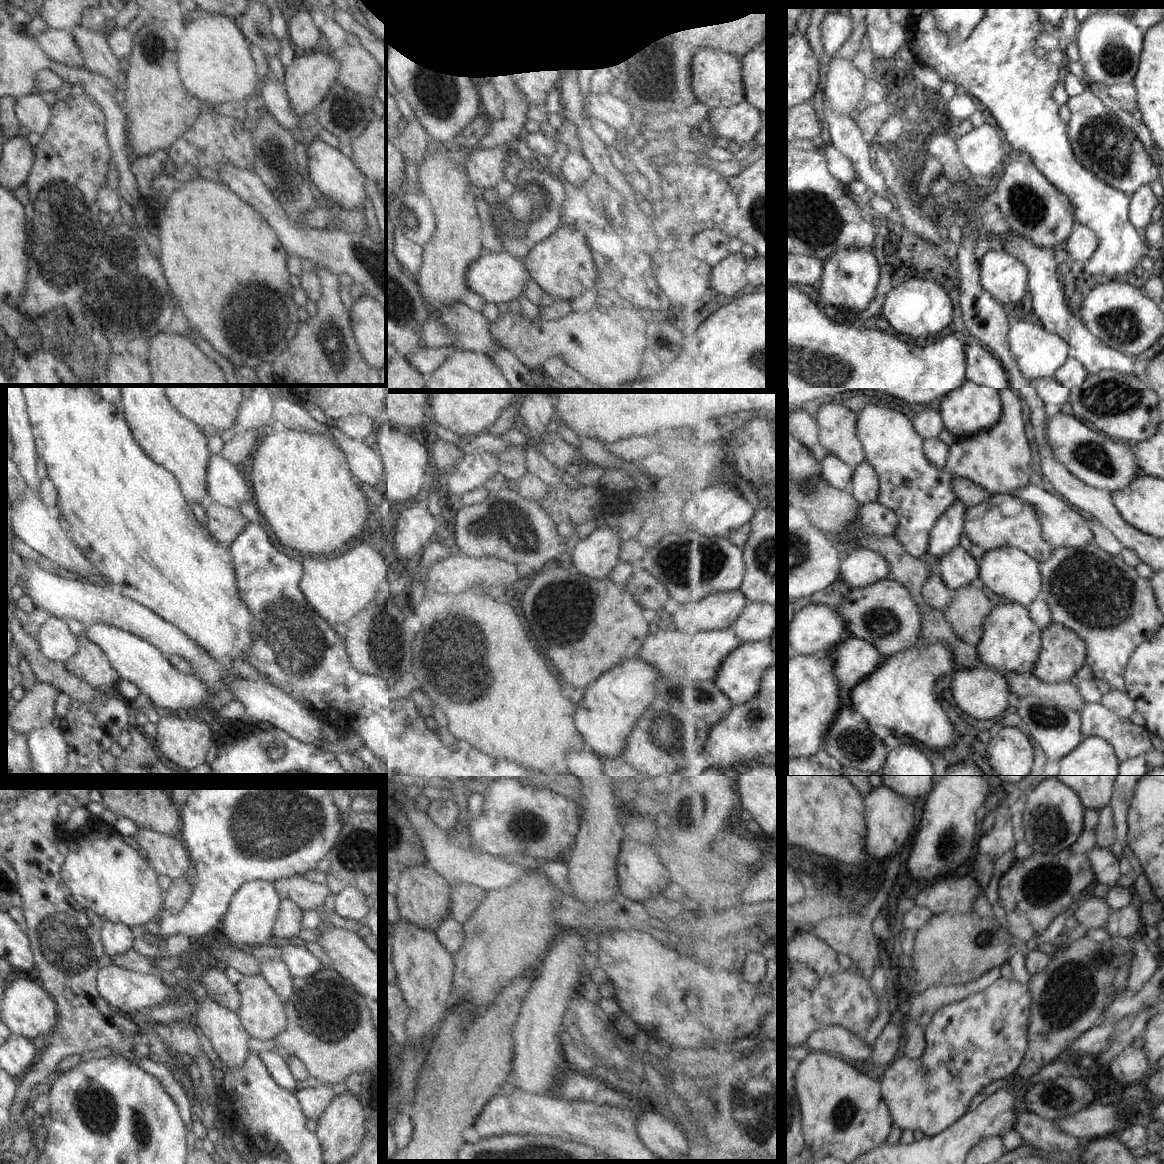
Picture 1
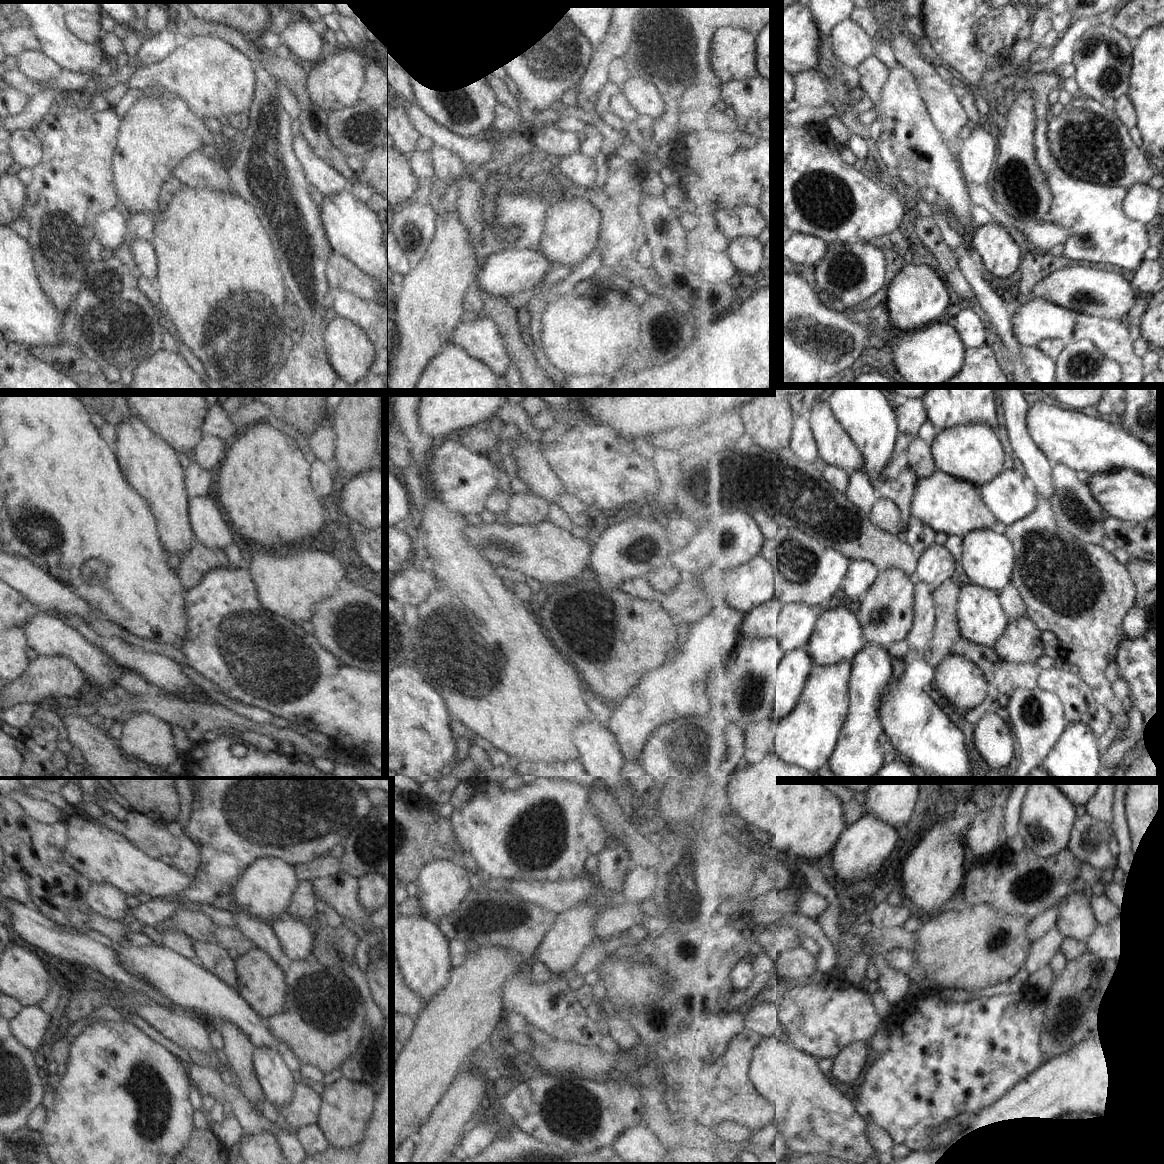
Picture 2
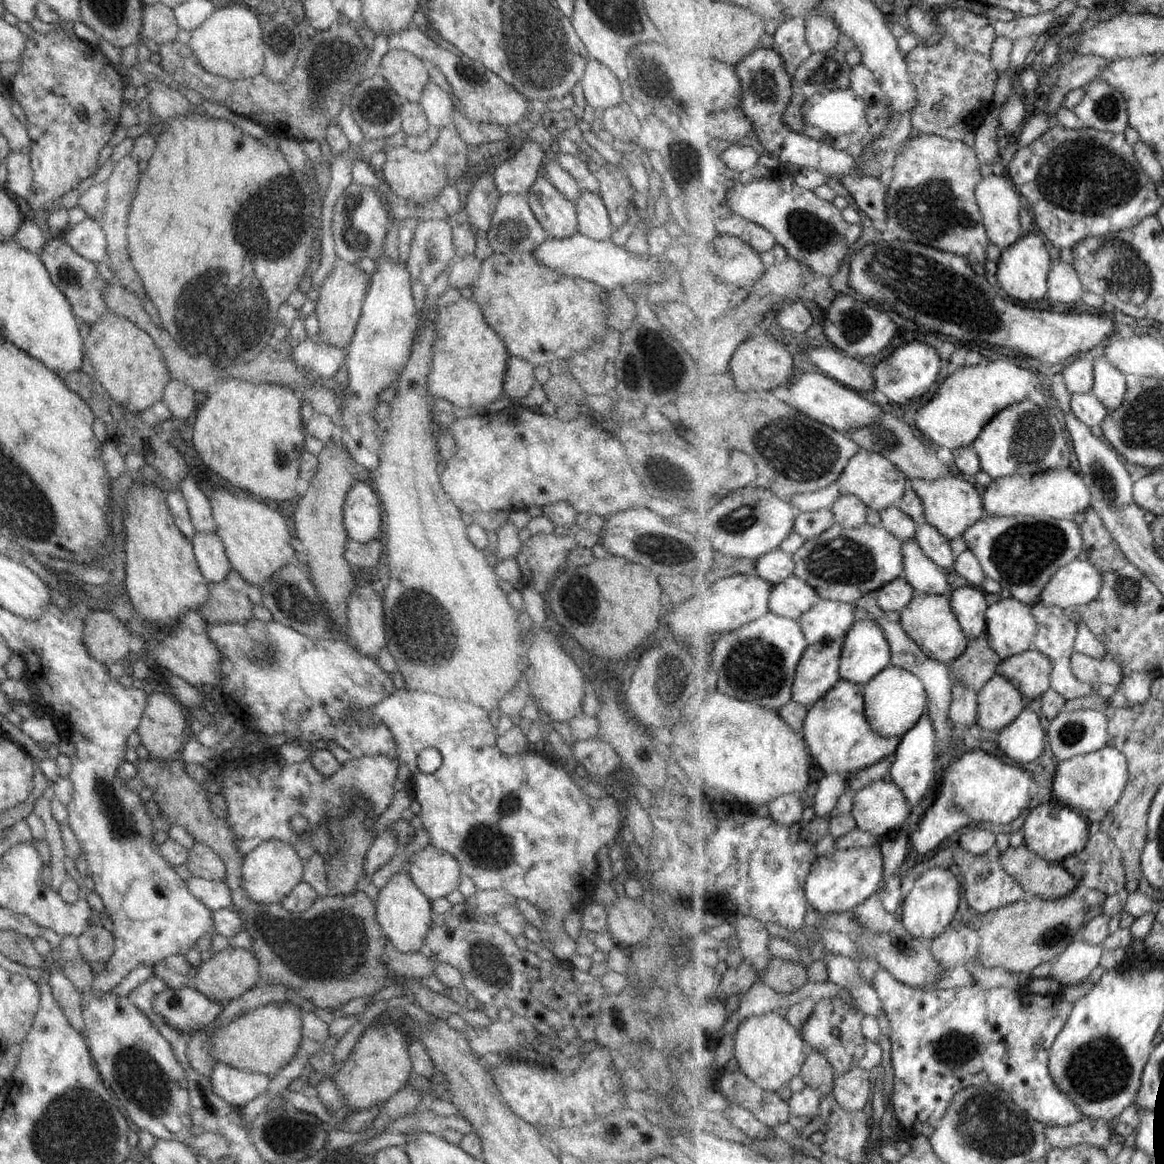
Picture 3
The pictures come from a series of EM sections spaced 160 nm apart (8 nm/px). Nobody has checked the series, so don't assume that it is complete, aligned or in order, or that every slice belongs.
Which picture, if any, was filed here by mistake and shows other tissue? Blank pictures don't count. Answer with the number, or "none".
none

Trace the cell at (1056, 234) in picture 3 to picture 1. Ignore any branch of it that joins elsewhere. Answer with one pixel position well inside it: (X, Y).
(1105, 147)

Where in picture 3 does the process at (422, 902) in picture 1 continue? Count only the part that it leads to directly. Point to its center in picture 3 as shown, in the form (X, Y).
(437, 874)

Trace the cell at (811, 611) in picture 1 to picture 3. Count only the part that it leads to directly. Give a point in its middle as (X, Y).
(867, 652)

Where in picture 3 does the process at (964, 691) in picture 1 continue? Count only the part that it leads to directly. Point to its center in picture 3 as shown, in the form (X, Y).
(1000, 703)

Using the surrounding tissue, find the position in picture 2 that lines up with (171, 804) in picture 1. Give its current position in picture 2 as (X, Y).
(171, 789)

